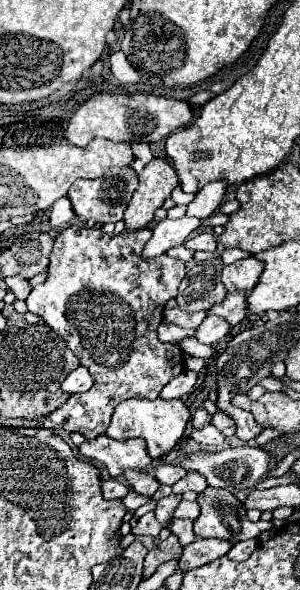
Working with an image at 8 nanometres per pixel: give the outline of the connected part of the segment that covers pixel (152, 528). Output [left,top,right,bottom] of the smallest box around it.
[132,512,162,547]

